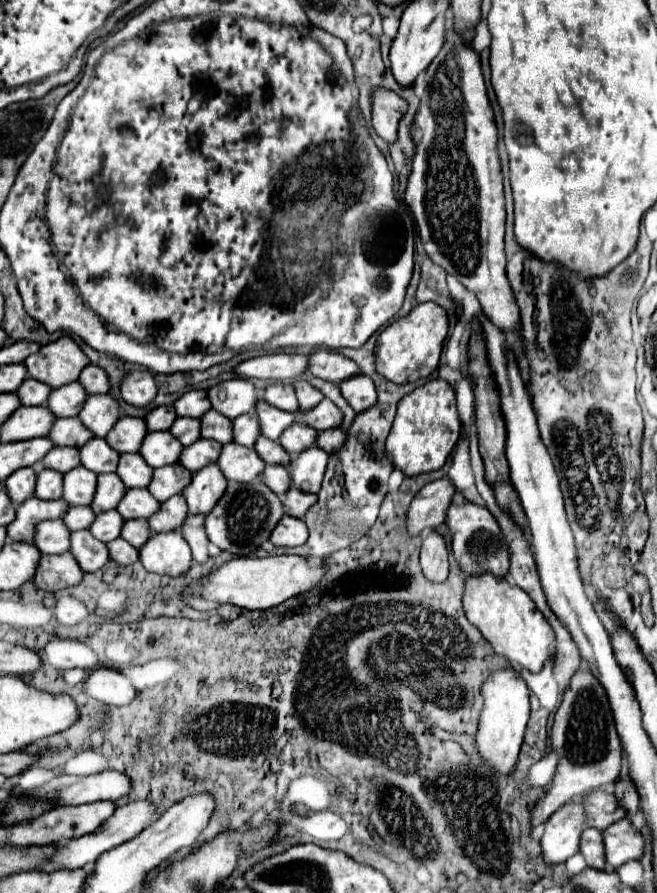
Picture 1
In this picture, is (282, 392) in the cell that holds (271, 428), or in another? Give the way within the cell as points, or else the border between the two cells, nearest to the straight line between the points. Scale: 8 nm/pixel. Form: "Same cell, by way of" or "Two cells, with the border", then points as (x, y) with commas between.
Two cells, with the border (260, 396), (267, 403), (269, 403), (269, 405), (273, 405), (273, 407), (281, 409), (281, 411), (288, 411), (289, 413), (295, 414)

